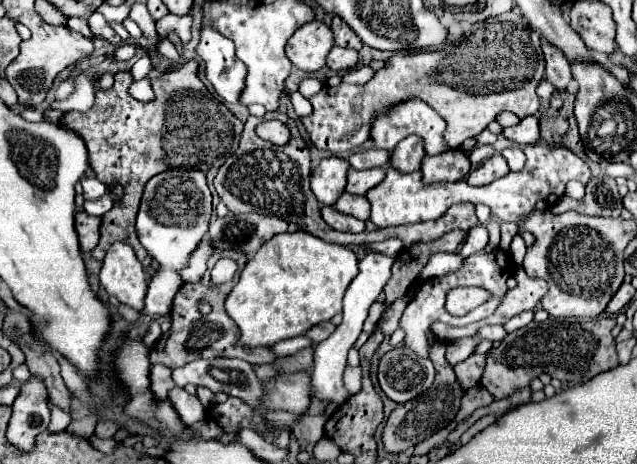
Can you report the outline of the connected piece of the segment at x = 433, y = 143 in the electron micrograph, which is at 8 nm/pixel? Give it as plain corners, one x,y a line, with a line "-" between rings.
407,99
405,103
397,103
395,107
381,111
373,119
373,123
371,123
371,141
373,141
373,147
393,151
395,145
401,139
405,139
407,135
415,133
415,135
419,135
425,141
425,151
429,155
437,155
441,151
447,151
447,147
445,147
445,143
441,139
443,129
445,129
445,121
427,103
423,103
421,99

